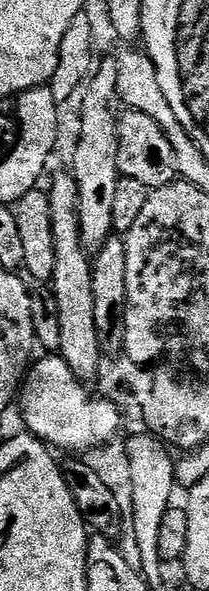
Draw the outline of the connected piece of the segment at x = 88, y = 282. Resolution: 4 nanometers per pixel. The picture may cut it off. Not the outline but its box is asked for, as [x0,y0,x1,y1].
[49,174,105,382]

